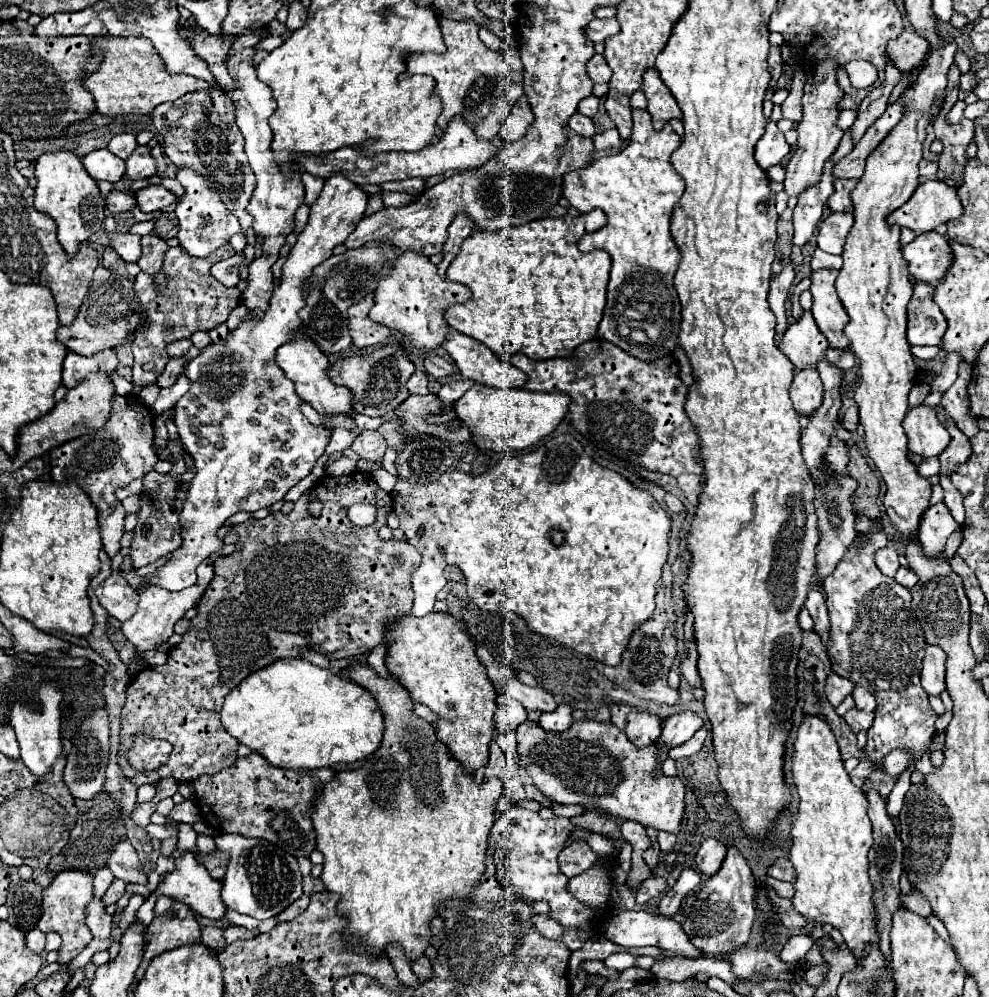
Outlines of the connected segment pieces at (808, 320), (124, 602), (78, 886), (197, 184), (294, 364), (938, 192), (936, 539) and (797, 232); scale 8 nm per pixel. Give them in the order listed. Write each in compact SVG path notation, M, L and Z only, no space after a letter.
M804 311L802 319L794 321L782 335L778 349L800 369L816 369L826 357L828 341L822 337L810 311Z
M122 553L112 557L112 575L98 585L96 597L100 605L108 611L108 615L114 615L118 621L126 621L136 611L138 595L136 591L126 583L126 579L118 573L118 567L122 563Z
M64 871L64 873L58 873L56 879L44 889L42 917L38 921L38 929L44 933L54 931L62 937L62 945L58 949L58 963L62 963L62 965L68 965L92 941L92 933L84 923L86 921L84 909L86 909L88 901L92 901L92 897L94 897L92 881L94 881L94 877L88 873Z
M178 169L176 179L186 187L186 195L180 199L178 209L174 211L178 217L178 223L180 223L180 231L178 231L180 247L184 247L186 253L192 257L210 255L210 253L214 253L214 249L228 243L228 239L234 233L240 231L240 223L224 207L224 203L220 201L220 195L214 189L210 189L210 185L204 181L204 177L200 177L194 169Z
M298 335L294 341L282 345L276 351L276 363L278 367L286 373L286 377L296 385L296 393L298 397L312 405L320 415L326 417L334 417L334 415L346 415L352 417L354 415L354 407L352 407L352 393L340 385L334 385L328 377L328 365L330 359L318 349L316 343L312 343L308 337Z
M926 181L918 185L914 195L896 211L888 215L890 225L908 227L914 233L926 233L934 227L956 219L962 215L962 205L956 189L944 185L942 181Z
M936 503L936 505L930 505L928 511L922 515L918 539L926 553L936 555L936 553L944 551L946 539L956 529L958 529L958 523L950 515L948 507L944 503Z
M828 159L824 163L824 173L820 185L812 185L798 197L798 205L794 207L794 245L802 247L814 233L822 211L826 207L828 197L834 193L834 179L832 179L834 163Z

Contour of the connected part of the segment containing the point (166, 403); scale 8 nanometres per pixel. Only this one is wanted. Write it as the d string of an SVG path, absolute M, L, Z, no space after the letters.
M182 373L180 377L178 377L178 381L176 381L176 385L172 385L172 387L168 387L168 389L162 389L160 391L160 395L158 395L158 399L154 401L154 405L152 405L152 411L156 413L156 415L160 415L160 413L164 413L166 409L170 409L170 407L174 407L176 405L176 401L186 393L190 389L190 381L188 381L188 377Z

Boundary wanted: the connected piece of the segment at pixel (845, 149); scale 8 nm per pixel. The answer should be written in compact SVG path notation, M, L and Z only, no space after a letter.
M848 131L844 133L844 137L842 137L842 141L840 141L840 145L838 145L838 149L834 151L834 155L832 155L832 161L834 163L838 163L842 157L846 157L850 151L852 151L852 141L848 141Z

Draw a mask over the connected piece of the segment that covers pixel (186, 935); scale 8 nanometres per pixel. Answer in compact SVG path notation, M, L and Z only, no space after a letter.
M174 901L168 913L154 917L154 921L146 929L146 949L142 953L142 963L136 971L136 979L140 981L152 961L152 957L200 941L200 925L192 915L192 909L184 903Z

